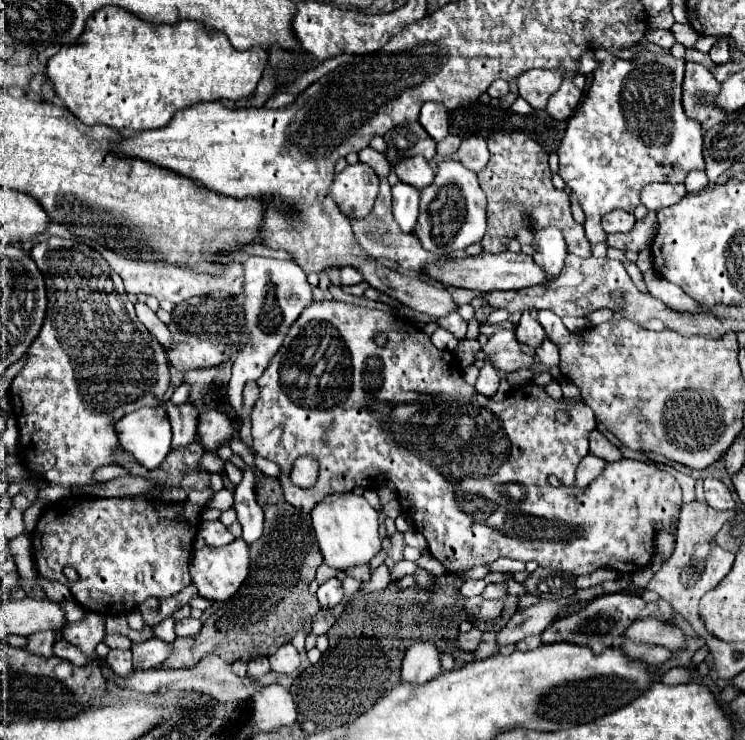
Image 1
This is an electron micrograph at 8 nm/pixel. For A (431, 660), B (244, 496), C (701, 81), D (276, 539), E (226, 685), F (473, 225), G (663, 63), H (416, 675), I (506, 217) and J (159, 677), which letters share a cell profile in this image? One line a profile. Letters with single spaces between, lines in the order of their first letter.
A H
B
C
D
E J
F
G
I

